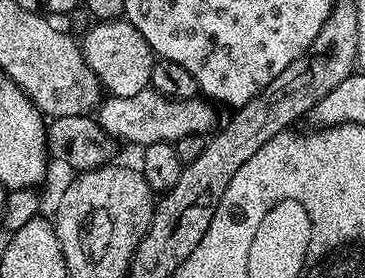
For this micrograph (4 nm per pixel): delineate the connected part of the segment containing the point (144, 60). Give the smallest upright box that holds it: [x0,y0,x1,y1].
[81,19,157,98]

